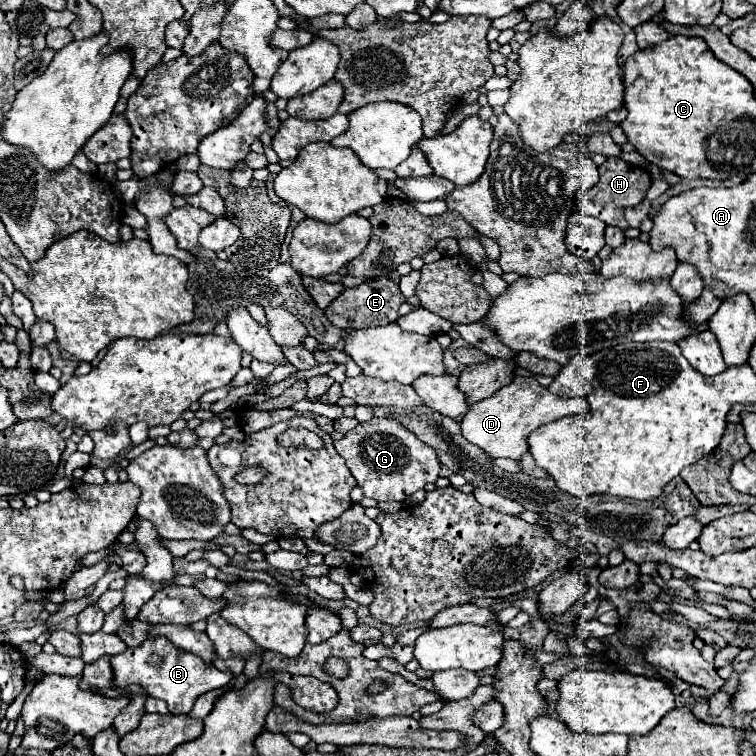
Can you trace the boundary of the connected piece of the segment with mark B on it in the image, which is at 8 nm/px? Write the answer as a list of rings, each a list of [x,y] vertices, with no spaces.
[[[149,638],[137,648],[127,648],[111,658],[111,666],[115,672],[115,686],[125,688],[131,684],[141,684],[149,696],[165,700],[173,714],[189,714],[201,694],[223,688],[233,680],[231,670],[221,672],[215,666],[205,666],[197,654],[177,650],[169,638]]]

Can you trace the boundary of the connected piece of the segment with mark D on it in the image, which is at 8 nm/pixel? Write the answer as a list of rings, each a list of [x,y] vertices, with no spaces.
[[[515,376],[511,384],[503,386],[491,398],[475,402],[463,416],[461,430],[469,442],[479,446],[489,456],[519,460],[523,452],[527,452],[527,436],[531,430],[563,416],[587,412],[589,406],[583,398],[561,398],[551,394],[549,388],[541,386],[535,376]]]

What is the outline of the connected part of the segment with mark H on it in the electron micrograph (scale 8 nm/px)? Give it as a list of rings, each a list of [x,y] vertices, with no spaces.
[[[607,158],[599,166],[599,182],[593,188],[577,194],[577,210],[583,214],[589,214],[589,216],[595,216],[609,226],[627,230],[629,224],[623,216],[623,210],[629,206],[637,206],[645,198],[649,186],[651,186],[651,176],[643,168],[627,164],[621,158]]]

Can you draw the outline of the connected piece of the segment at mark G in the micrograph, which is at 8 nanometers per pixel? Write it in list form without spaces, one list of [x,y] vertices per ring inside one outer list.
[[[371,418],[369,422],[357,424],[343,440],[335,442],[335,448],[345,458],[363,494],[377,502],[403,502],[405,496],[439,478],[439,458],[435,450],[393,418]]]

